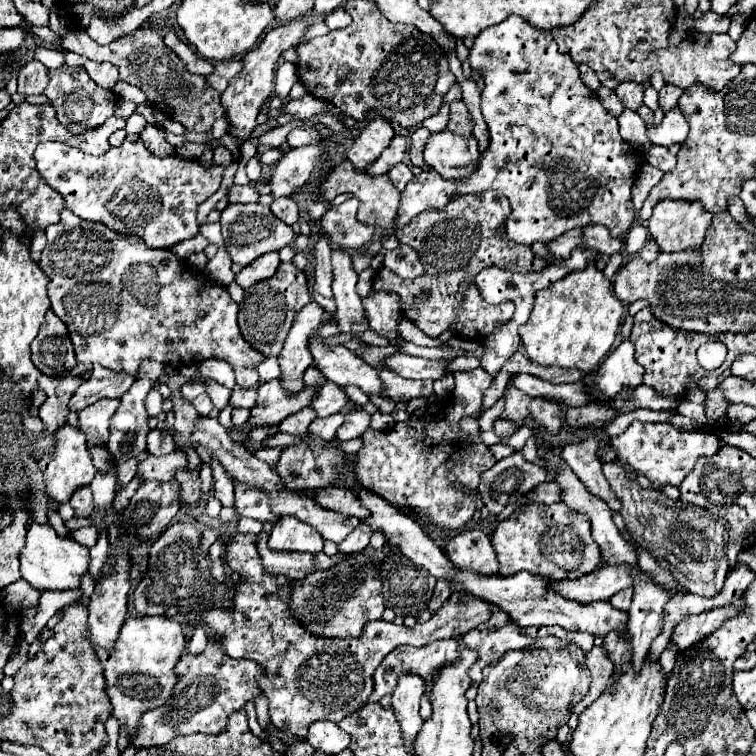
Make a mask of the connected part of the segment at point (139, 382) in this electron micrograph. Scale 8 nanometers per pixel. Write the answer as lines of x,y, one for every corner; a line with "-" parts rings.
141,362
141,368
135,376
135,384
123,394
121,402
119,402
119,408
117,412
113,414
111,418
111,436
109,436
109,442
107,442
107,448
111,448
111,454
115,456
115,462
117,464
123,464
131,458
135,458
137,454
141,454
145,448
147,448
147,434
149,434
149,416
145,412
145,406
143,406
143,400
147,396
147,392
151,388
155,388
157,384
157,378
165,374
163,366
159,362

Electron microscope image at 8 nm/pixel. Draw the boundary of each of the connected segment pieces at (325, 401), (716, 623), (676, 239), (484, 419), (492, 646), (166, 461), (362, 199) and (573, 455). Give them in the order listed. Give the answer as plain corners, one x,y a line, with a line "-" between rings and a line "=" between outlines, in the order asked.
327,382
317,390
315,398
311,400
311,408
315,410
317,418
325,418
335,412
341,412
341,408
347,404
347,400
349,398
341,386
=
743,598
737,600
731,606
713,608
709,612
697,614
697,616
687,616
675,626
675,632
673,632
671,640
679,646
679,650
689,648
691,644
695,644
695,642
707,638
711,632
715,632
721,626
723,620
729,620
729,618
737,616
739,610
743,610
=
663,200
663,202
655,204
649,224
647,224
647,230
663,252
681,252
687,248
699,248
703,244
705,230
707,230
711,218
713,216
703,208
703,204
699,200
693,200
693,202
=
501,397
492,407
487,409
480,417
479,425
482,431
493,429
494,421
501,416
504,411
505,400
=
509,620
501,628
471,630
463,636
463,640
469,648
477,648
477,652
479,652
479,660
469,670
469,676
475,684
479,684
483,680
481,670
489,664
495,664
507,650
511,650
511,648
523,650
535,642
531,636
521,634
519,626
513,620
=
175,450
175,452
171,452
171,454
167,454
167,456
161,456
161,458
157,458
157,456
149,456
147,460
143,460
141,464
139,464
139,474
143,476
143,480
147,482
147,480
159,480
159,482
167,482
167,480
171,480
179,470
183,470
183,468
187,468
187,456
183,454
183,452
179,452
179,450
=
349,160
341,162
339,166
335,166
329,176
327,182
317,186
319,190
323,190
325,198
331,202
335,196
339,194
351,194
359,200
359,212
357,212
357,220
361,224
369,224
369,226
379,226
381,230
391,230
395,228
397,222
397,208
399,208
399,190
391,184
391,180
387,180
387,176
367,176
359,170
353,168
353,164
349,164
=
601,436
587,438
577,444
567,444
565,446
565,456
563,460
569,464
569,468
575,472
575,476
585,484
585,488
607,502
607,506
613,512
621,510
621,500
615,496
611,490
607,478
601,472
601,462
597,460
597,448
601,444

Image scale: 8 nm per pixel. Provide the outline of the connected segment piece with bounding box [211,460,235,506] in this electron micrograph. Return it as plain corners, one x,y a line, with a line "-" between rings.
217,460
211,462
211,470
213,470
213,480
215,480
215,496
221,500
223,506
233,506
235,504
235,496
233,496
233,482
225,476
225,470
221,468
221,464

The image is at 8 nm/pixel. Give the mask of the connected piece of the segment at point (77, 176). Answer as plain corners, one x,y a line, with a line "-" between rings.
129,134
121,146
109,148
103,156
83,154
81,150
61,142
43,142
35,150
35,160
43,180
55,186
57,192
61,192
67,208
71,208
79,218
91,222
103,222
115,232
135,234
143,238
149,248
167,248
167,250
199,234
199,224
195,220
197,206
219,190
223,178
223,166
217,164
205,168
197,160
187,160
181,156
169,156
169,158
153,156
145,148
139,134

